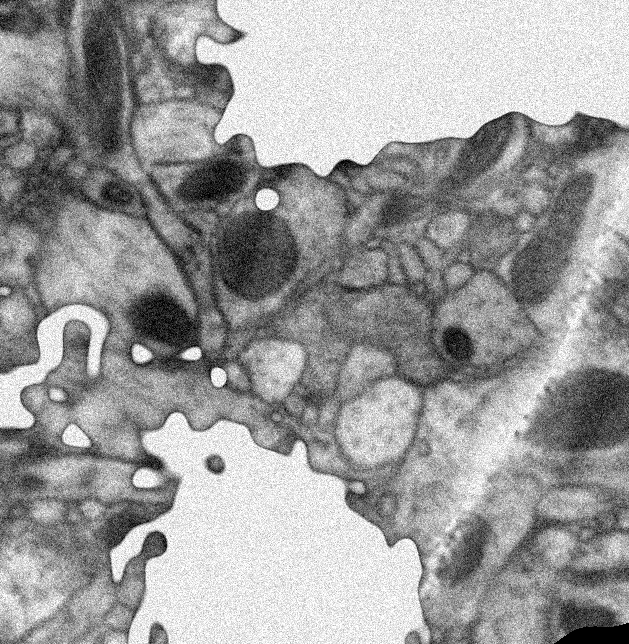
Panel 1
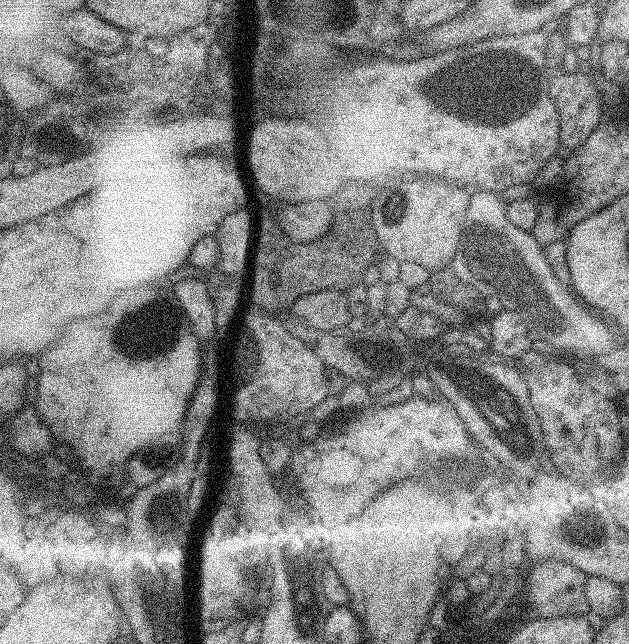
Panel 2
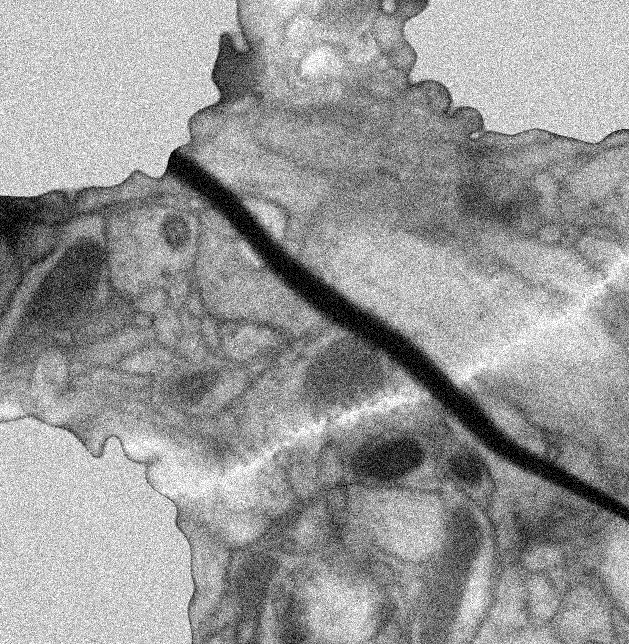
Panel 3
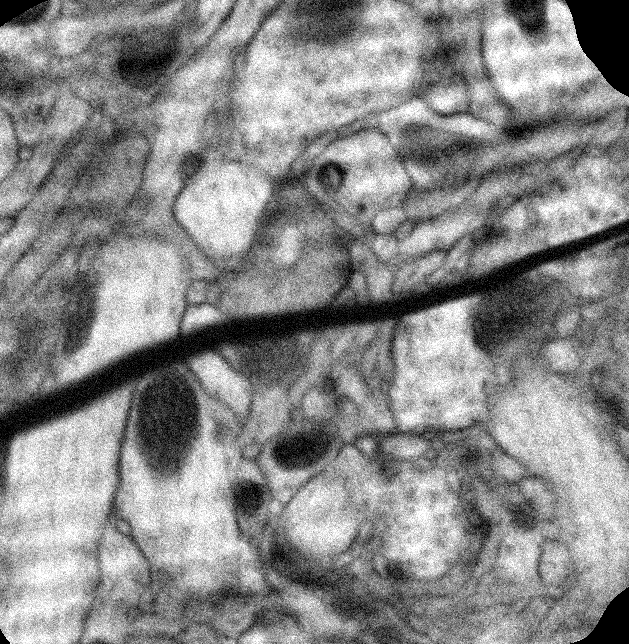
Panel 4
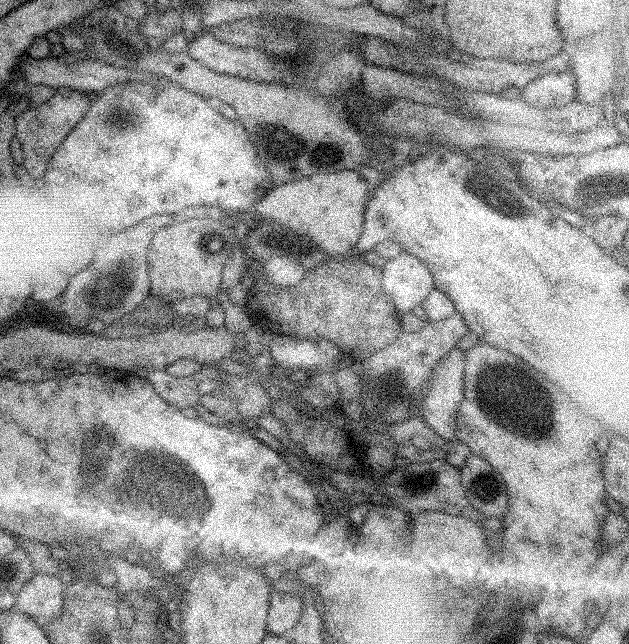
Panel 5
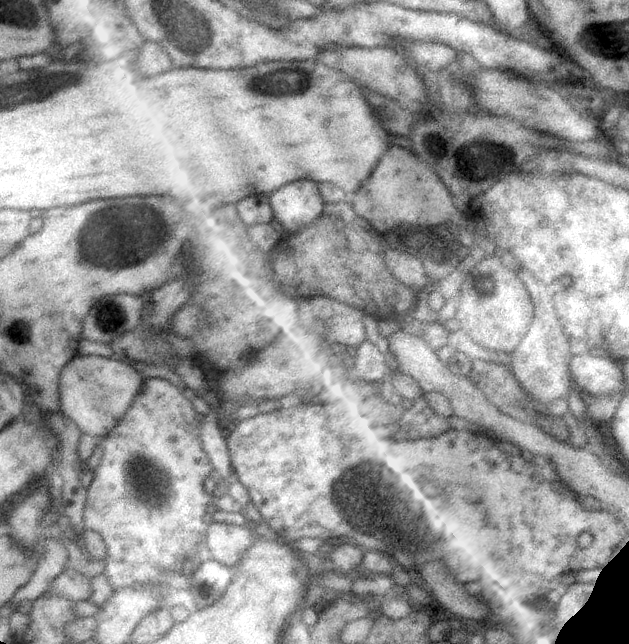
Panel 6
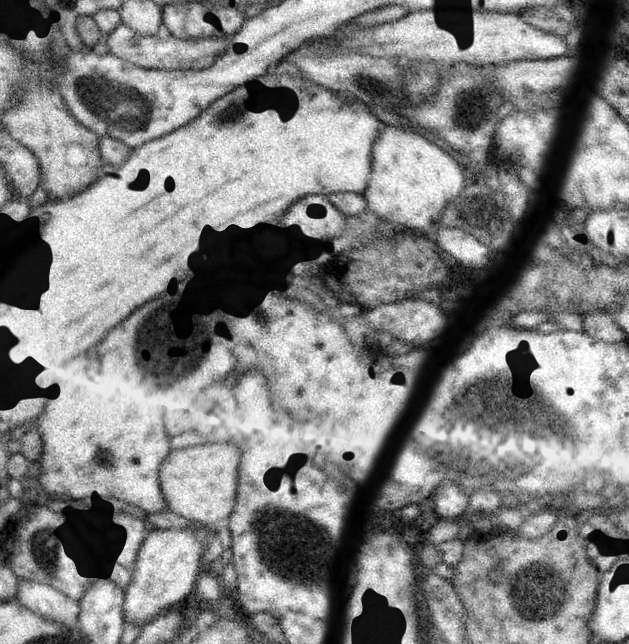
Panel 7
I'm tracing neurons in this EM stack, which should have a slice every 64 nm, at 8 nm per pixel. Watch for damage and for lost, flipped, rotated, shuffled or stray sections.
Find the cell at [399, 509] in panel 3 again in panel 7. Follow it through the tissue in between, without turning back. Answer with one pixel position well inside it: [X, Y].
[200, 483]

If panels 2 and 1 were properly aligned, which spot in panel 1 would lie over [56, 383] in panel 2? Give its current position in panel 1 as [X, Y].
[56, 292]

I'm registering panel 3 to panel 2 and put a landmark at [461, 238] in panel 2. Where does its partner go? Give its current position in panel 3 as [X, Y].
[106, 265]

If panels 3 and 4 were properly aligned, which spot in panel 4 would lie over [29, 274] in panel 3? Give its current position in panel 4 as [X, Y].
[466, 118]

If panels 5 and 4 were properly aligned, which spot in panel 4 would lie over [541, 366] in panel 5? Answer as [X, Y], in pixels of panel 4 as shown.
[123, 412]

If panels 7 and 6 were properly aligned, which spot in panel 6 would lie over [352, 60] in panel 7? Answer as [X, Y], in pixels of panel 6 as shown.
[409, 80]

